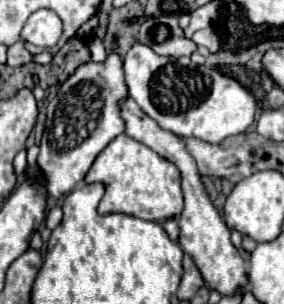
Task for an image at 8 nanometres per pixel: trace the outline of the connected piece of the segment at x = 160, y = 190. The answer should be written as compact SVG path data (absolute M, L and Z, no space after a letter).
M125 133L117 135L97 155L85 181L105 185L105 195L97 207L99 215L125 213L147 221L159 221L159 219L177 217L179 211L183 209L181 179L177 167Z

